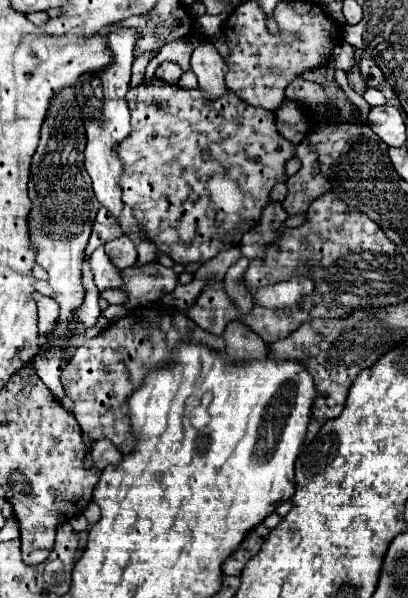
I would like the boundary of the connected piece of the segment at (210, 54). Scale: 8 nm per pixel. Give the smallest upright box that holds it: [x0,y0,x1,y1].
[191,41,227,99]

